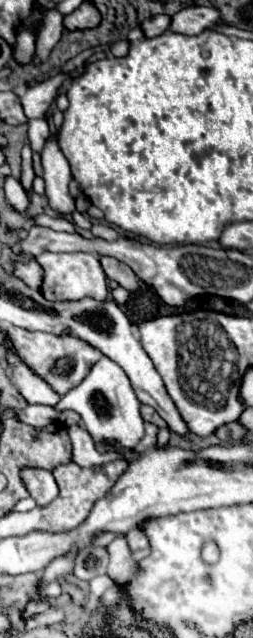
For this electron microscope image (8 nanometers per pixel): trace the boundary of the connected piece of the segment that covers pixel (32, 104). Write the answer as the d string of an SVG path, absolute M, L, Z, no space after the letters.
M55 75L55 77L49 77L45 79L43 83L35 85L35 87L29 87L21 97L21 107L27 115L27 119L39 119L45 115L45 111L49 109L51 101L57 97L57 89L59 85L63 83L67 75Z

